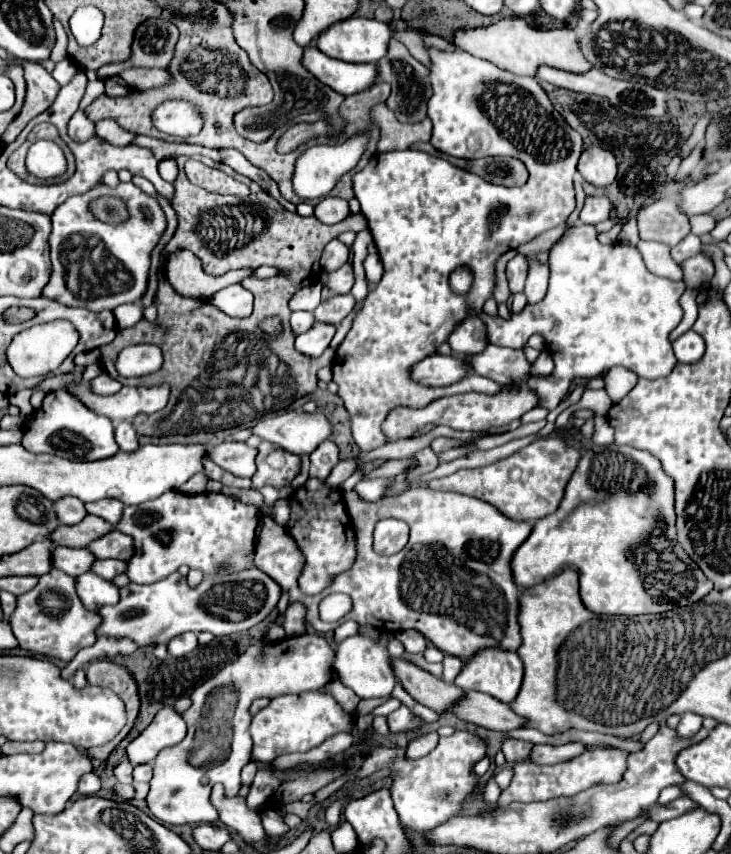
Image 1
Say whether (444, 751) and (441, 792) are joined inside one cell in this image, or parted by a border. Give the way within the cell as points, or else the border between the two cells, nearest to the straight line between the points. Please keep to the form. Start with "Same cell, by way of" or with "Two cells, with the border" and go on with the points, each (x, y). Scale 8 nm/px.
Same cell, by way of (443, 772)

